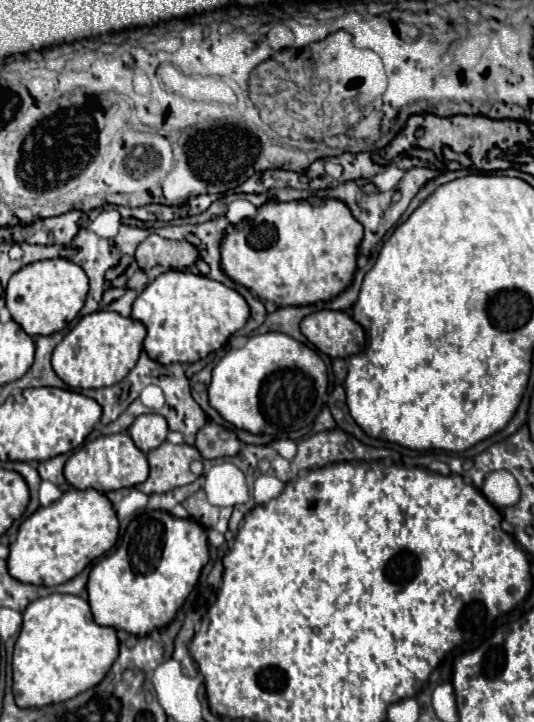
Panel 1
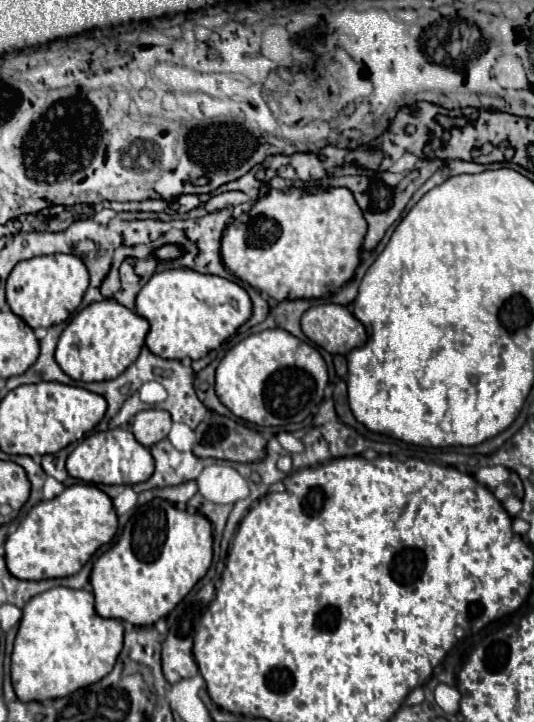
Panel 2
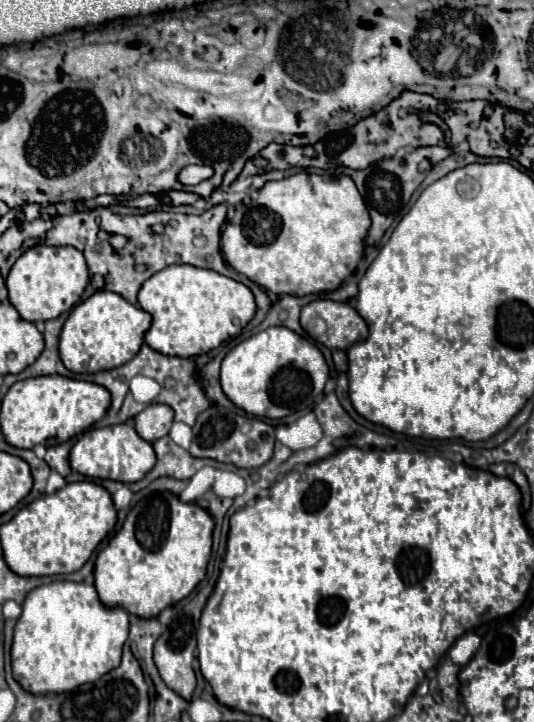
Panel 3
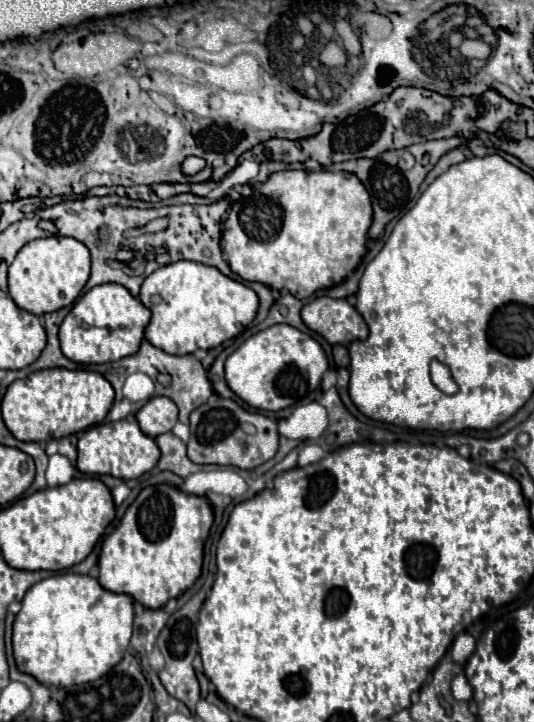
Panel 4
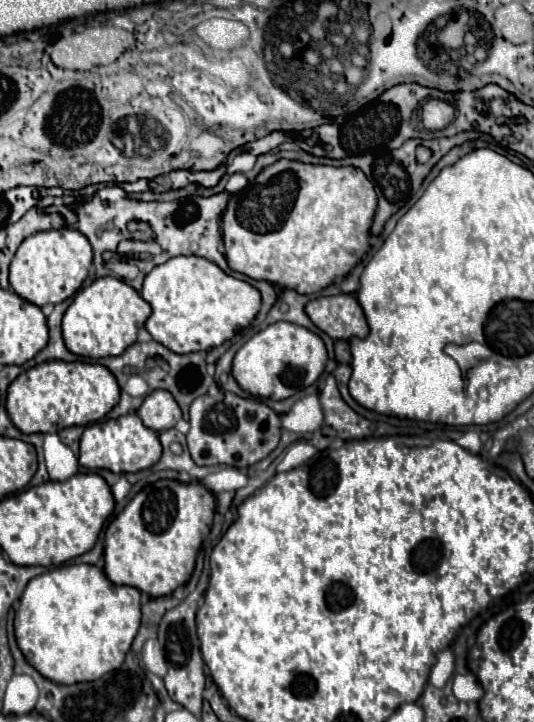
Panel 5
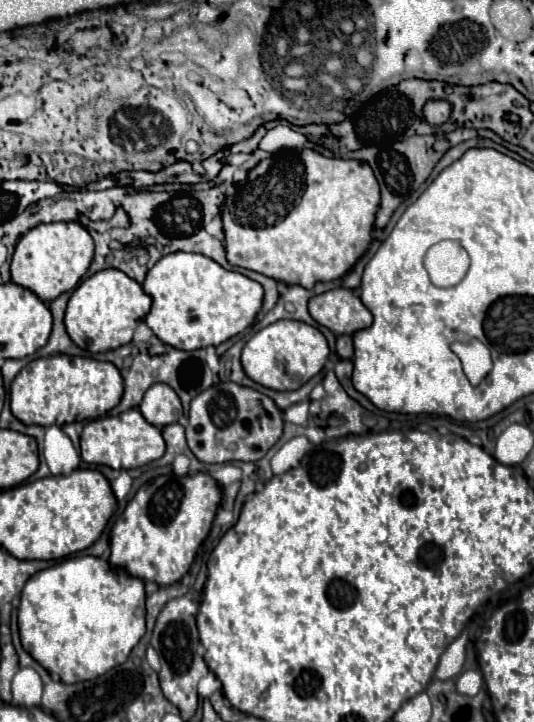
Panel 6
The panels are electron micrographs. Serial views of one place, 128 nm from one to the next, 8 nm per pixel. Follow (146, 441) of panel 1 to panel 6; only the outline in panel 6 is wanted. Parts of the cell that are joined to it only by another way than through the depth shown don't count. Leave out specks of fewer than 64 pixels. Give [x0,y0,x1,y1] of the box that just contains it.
[140,384,182,428]

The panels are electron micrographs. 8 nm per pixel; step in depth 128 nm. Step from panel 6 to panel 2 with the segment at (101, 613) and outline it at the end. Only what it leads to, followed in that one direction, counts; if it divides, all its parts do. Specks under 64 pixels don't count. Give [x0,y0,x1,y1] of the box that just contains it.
[12,588,124,702]

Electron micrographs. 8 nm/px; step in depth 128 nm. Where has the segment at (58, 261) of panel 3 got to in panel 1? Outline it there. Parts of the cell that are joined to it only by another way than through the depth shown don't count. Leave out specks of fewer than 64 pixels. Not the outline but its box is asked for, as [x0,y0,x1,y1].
[4,258,88,336]

